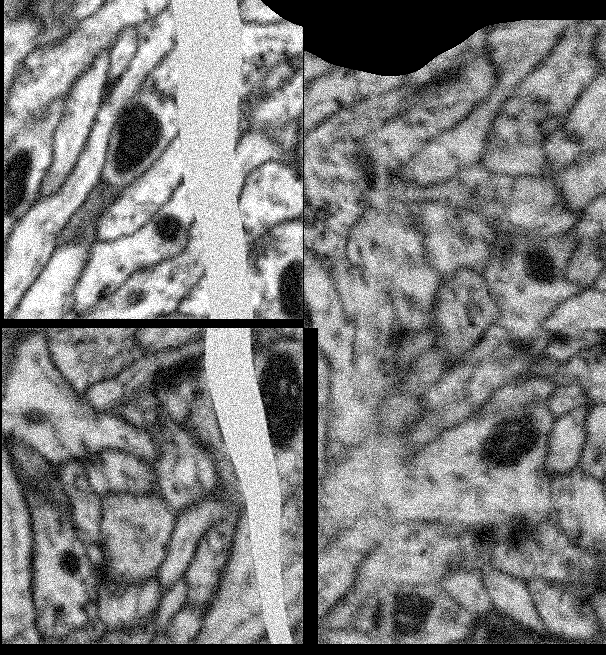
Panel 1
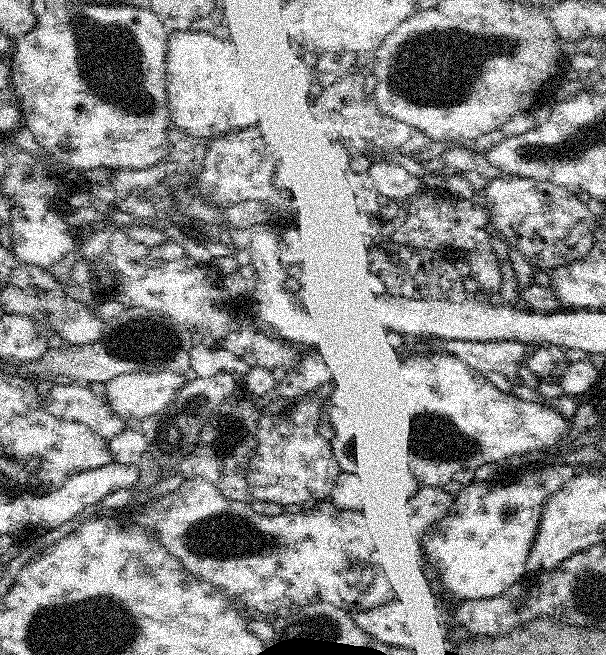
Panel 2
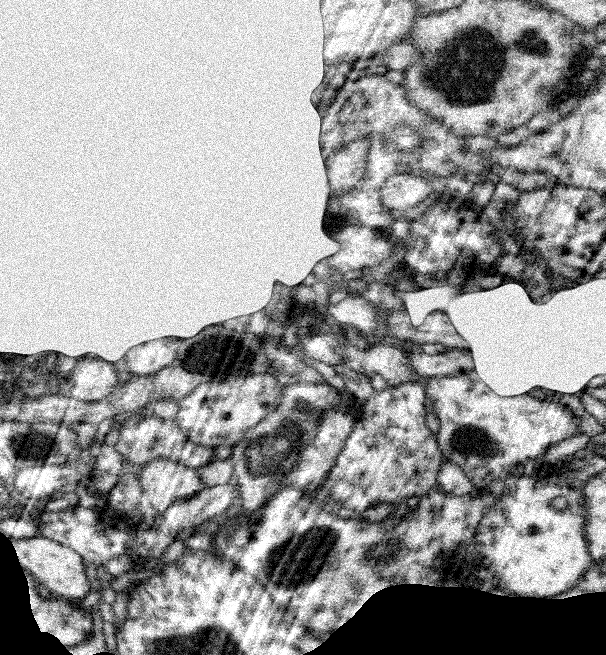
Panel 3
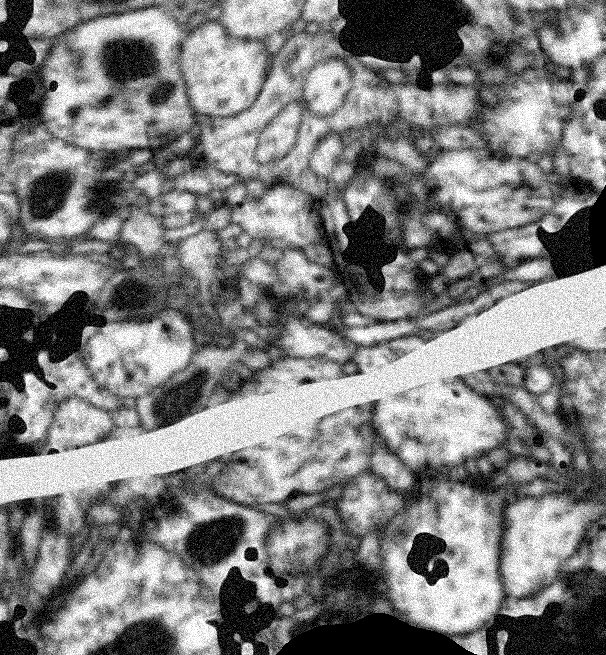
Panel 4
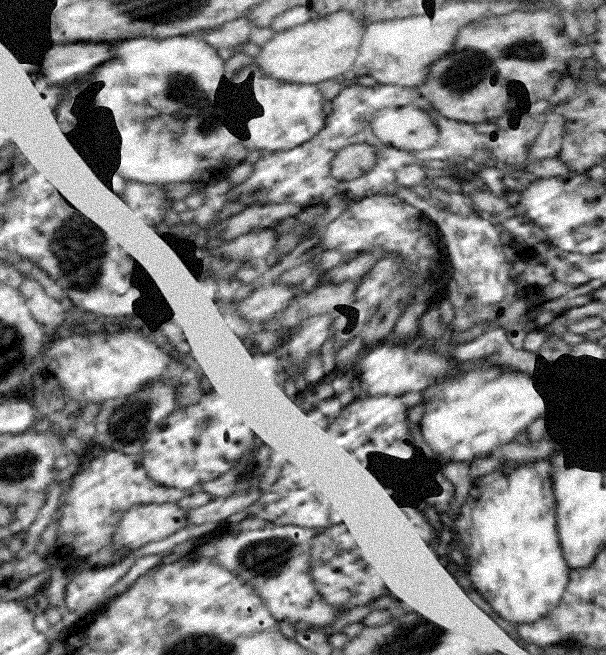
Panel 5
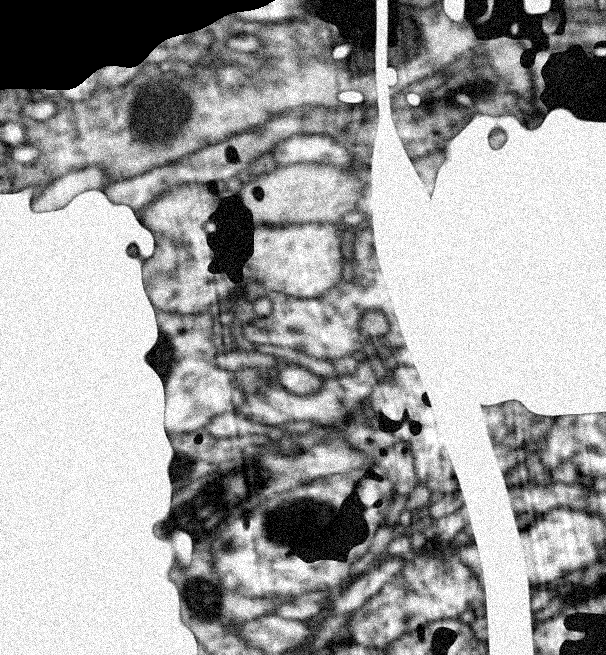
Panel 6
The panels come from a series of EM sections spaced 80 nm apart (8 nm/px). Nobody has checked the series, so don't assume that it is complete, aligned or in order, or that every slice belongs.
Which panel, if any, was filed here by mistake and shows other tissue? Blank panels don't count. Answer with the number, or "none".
1

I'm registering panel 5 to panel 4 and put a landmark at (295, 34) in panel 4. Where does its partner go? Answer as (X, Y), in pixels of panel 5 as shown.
(354, 83)

